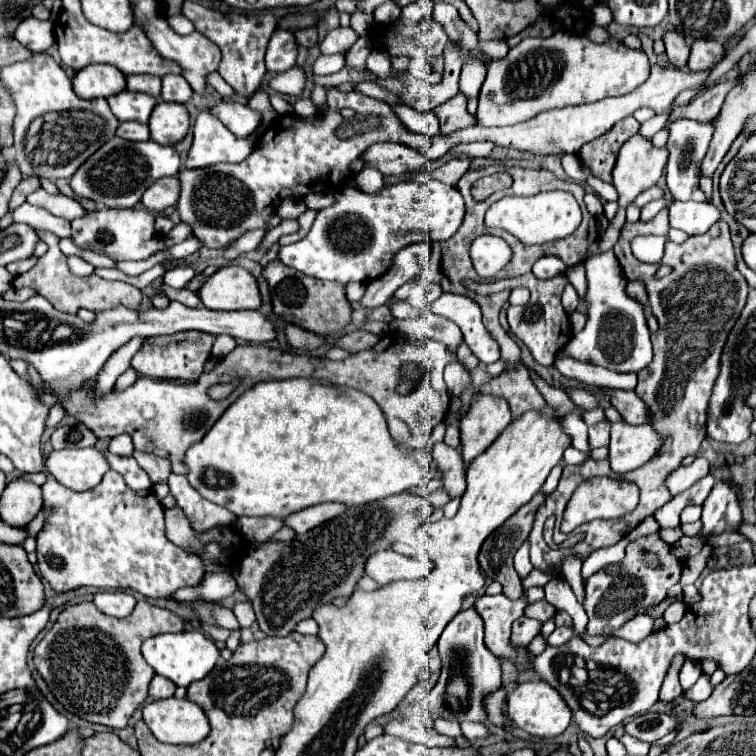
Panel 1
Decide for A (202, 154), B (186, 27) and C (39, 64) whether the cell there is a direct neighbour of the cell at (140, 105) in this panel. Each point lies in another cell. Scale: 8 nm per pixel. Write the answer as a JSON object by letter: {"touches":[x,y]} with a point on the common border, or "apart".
{"A":"apart","B":"apart","C":{"touches":[111,110]}}

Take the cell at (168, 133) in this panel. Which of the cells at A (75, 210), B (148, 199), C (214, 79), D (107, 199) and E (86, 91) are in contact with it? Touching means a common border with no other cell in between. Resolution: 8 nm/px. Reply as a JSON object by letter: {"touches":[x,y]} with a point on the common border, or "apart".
{"A":"apart","B":"apart","C":"apart","D":{"touches":[161,143]},"E":"apart"}

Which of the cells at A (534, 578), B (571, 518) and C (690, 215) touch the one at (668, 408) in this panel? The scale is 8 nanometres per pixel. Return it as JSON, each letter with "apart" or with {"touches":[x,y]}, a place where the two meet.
{"A":{"touches":[543,571]},"B":{"touches":[616,517]},"C":{"touches":[706,231]}}

